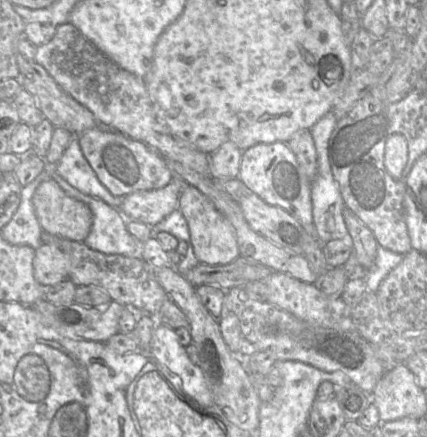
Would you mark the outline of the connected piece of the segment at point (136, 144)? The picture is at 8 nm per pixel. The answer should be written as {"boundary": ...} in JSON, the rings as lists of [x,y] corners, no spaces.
{"boundary":[[[106,127],[90,129],[76,137],[98,180],[114,196],[124,197],[136,191],[159,189],[173,179],[165,158],[141,141]]]}

